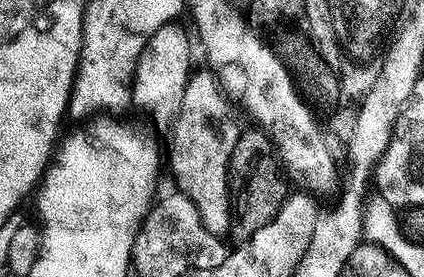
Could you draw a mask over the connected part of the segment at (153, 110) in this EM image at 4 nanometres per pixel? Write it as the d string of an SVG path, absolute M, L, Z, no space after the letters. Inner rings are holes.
M180 24L164 25L151 37L143 47L137 60L135 75L133 76L134 106L138 105L145 113L150 113L157 121L172 122L181 107L183 91L189 81L193 53L189 50L189 39Z

